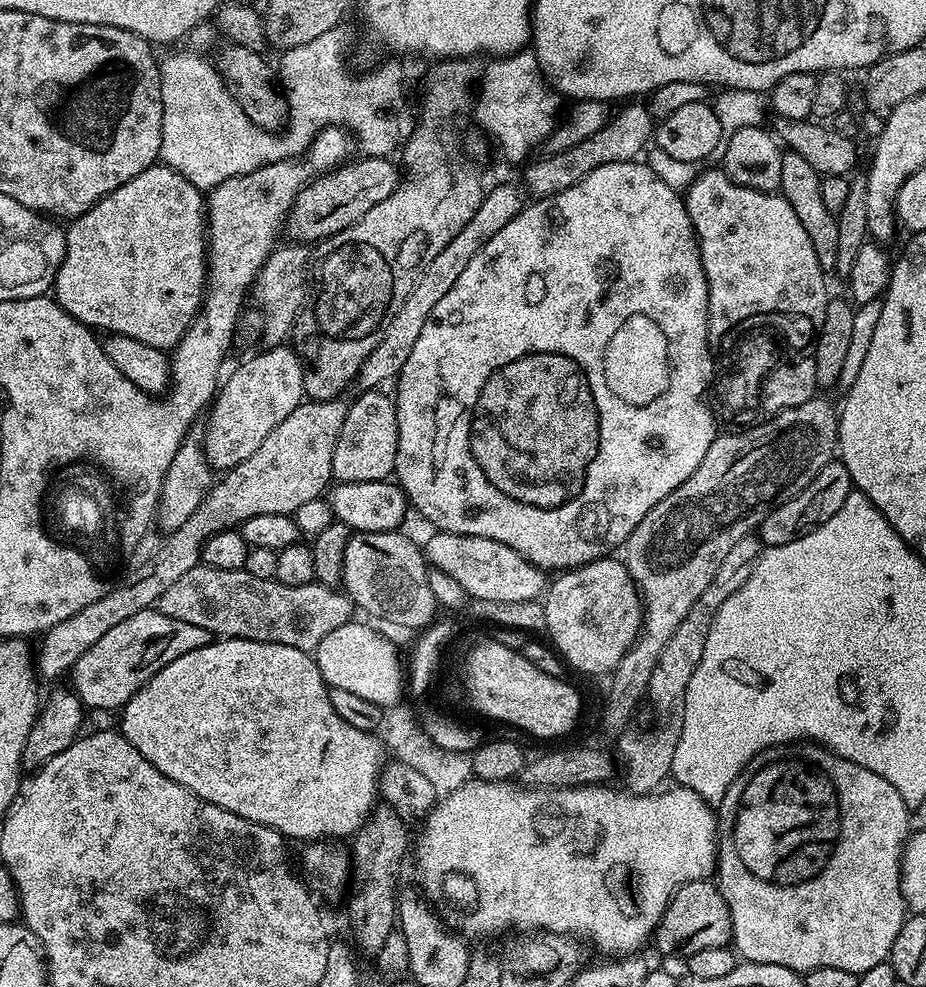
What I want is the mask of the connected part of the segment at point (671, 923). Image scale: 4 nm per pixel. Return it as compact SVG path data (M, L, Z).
M711 879L695 880L689 884L683 884L672 896L672 900L666 906L664 916L654 933L654 945L664 956L681 956L687 958L698 954L698 950L707 950L710 946L729 947L732 938L732 919L730 910L722 898L719 887Z

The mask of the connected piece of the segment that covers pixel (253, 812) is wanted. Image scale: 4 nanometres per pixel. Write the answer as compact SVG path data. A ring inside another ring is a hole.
M216 638L211 644L202 646L198 650L190 650L190 654L182 654L182 658L174 658L170 666L158 670L150 682L141 688L124 703L119 713L120 725L118 731L125 736L146 758L146 762L153 764L166 778L186 786L198 798L206 802L214 802L214 806L222 806L222 810L230 810L230 814L238 814L238 818L246 818L250 822L258 822L262 826L270 826L281 836L303 842L332 842L335 836L351 838L363 826L372 814L372 809L378 803L378 785L380 774L385 767L386 749L379 738L370 732L363 732L350 722L338 718L334 706L330 706L329 686L323 680L315 659L309 653L298 650L294 646L282 646L274 642L258 642L257 640L233 640L231 638Z

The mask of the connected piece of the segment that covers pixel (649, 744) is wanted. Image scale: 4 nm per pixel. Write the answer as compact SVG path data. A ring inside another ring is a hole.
M755 535L744 536L742 542L737 542L730 550L730 554L726 554L722 566L718 566L718 574L714 574L714 582L710 582L710 586L706 586L706 590L702 590L702 598L698 598L694 602L694 606L690 606L690 614L686 614L686 618L682 618L682 622L678 622L678 630L674 630L674 638L670 638L670 642L666 642L666 650L662 650L658 662L654 666L654 674L650 674L650 686L646 697L647 703L652 703L652 716L656 721L649 728L642 729L641 732L629 731L624 734L629 734L629 736L624 736L620 740L620 752L624 755L623 787L632 795L647 796L655 793L661 787L659 784L664 779L666 781L669 779L674 762L674 750L678 746L678 738L682 734L682 722L686 710L686 686L690 686L690 678L694 678L694 670L698 670L698 662L702 662L702 650L706 650L706 637L710 635L710 626L714 622L722 602L726 602L726 598L730 598L730 594L738 591L750 578L761 551L761 541Z

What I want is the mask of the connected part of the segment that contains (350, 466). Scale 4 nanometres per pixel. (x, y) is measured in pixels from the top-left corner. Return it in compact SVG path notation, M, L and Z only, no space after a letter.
M384 390L360 392L357 397L356 401L353 399L349 403L338 442L334 446L333 481L353 484L388 480L395 473L398 454L396 401L389 393L387 396Z

